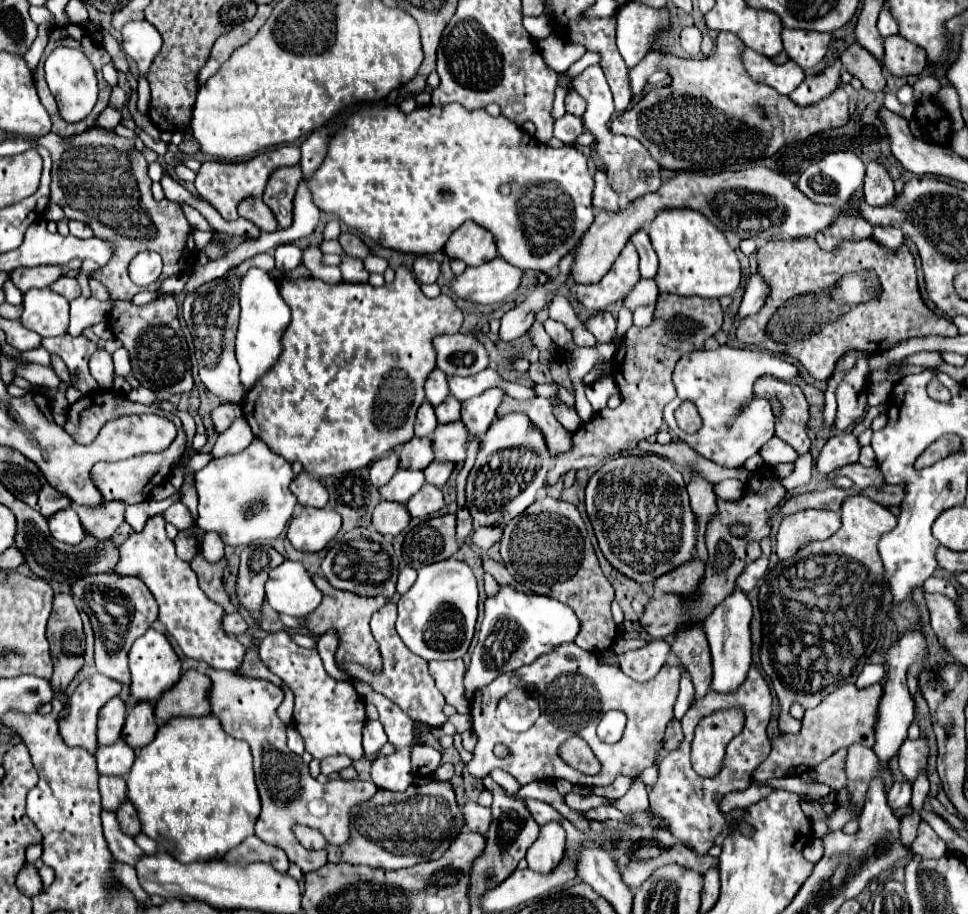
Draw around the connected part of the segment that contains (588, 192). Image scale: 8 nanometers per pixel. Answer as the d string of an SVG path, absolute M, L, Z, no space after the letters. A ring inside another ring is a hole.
M396 103L392 105L362 105L360 109L356 109L348 121L344 121L342 127L338 127L334 131L334 135L328 141L328 151L326 157L320 165L320 169L316 169L308 179L306 185L312 193L312 201L314 205L324 211L330 213L338 219L342 219L350 229L360 231L362 235L370 237L374 243L386 247L386 249L394 249L400 253L414 253L414 255L430 255L436 253L440 249L444 249L448 237L468 219L478 223L480 227L488 229L494 235L496 247L498 247L498 255L516 265L518 269L526 271L526 269L534 269L534 271L550 271L552 267L556 267L560 263L560 259L578 243L578 239L586 233L586 229L592 225L594 215L592 215L592 189L594 189L594 179L588 171L586 165L586 157L576 149L576 147L558 147L552 149L544 143L538 143L532 135L528 135L524 129L520 129L516 123L512 123L510 119L506 119L504 115L498 117L490 117L484 109L474 109L468 111L464 109L460 103L448 103L444 107L436 107L436 105L428 105L428 107L416 107L412 113L404 113ZM508 185L510 193L502 195L500 187Z

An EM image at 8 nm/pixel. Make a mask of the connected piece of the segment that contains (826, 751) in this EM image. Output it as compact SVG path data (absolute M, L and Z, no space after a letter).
M852 683L842 685L834 693L822 699L822 703L814 709L806 709L804 725L796 735L778 735L772 739L772 751L764 763L756 767L752 779L766 781L772 777L800 777L808 769L814 769L818 763L828 759L840 747L850 747L852 743L860 743L864 747L874 745L874 721L878 701L882 697L882 685L870 685L864 689L856 689Z

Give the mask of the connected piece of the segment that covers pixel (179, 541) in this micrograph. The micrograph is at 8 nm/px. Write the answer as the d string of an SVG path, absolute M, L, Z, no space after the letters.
M190 527L186 531L180 531L178 537L174 539L176 555L184 561L190 561L196 555L196 551L200 549L202 537L204 537L204 531L200 531L198 527Z

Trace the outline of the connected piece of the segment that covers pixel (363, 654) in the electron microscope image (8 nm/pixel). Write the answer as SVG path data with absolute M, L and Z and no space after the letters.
M314 577L314 585L322 591L322 603L306 617L306 627L318 637L322 633L326 633L330 627L338 629L340 647L336 653L336 661L338 663L360 663L372 671L378 671L382 665L382 659L378 653L378 645L370 633L368 621L370 621L374 611L378 611L382 605L386 605L388 599L384 599L384 597L360 597L356 593L334 589L324 577Z

